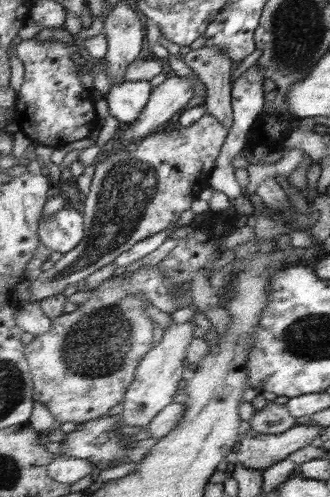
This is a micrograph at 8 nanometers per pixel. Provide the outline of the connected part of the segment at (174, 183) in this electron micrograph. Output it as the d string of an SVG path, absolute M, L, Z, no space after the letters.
M205 114L190 131L177 125L171 131L155 132L143 138L135 151L119 150L116 153L101 156L95 162L95 171L90 191L83 203L83 215L86 216L86 238L55 262L49 270L43 269L37 279L31 280L29 295L38 302L52 295L62 294L72 283L77 283L91 275L93 271L109 265L115 257L153 235L175 227L175 223L183 211L190 209L191 203L197 199L199 191L207 185L211 169L217 165L215 159L225 145L225 127L215 116Z

